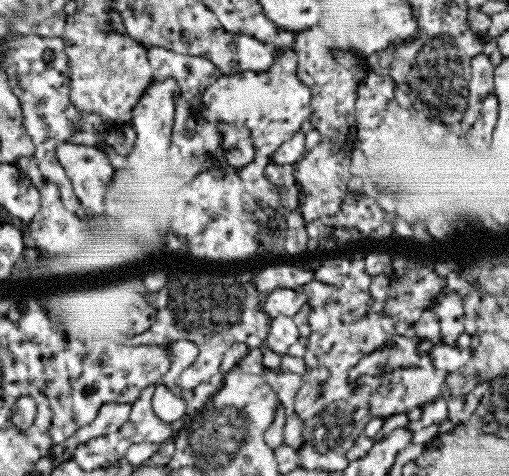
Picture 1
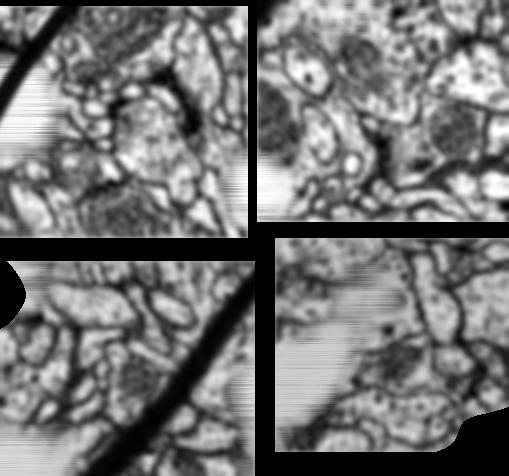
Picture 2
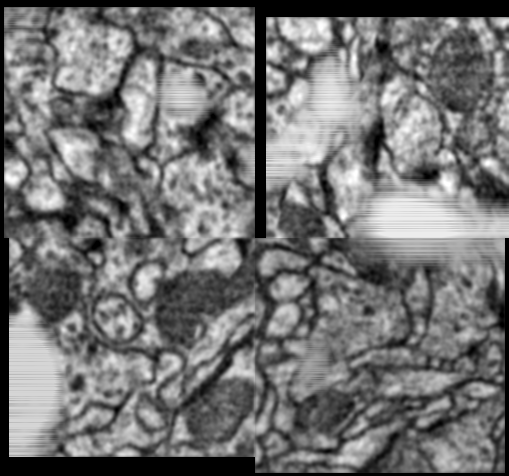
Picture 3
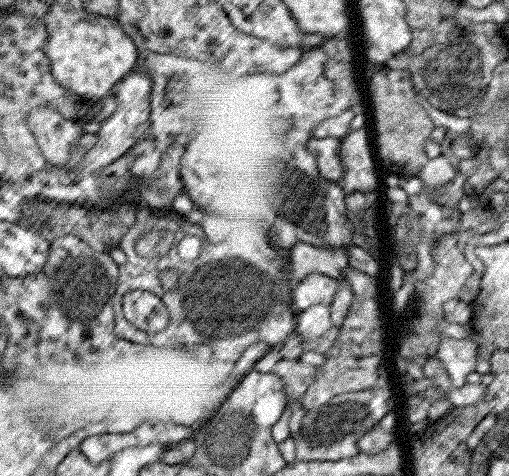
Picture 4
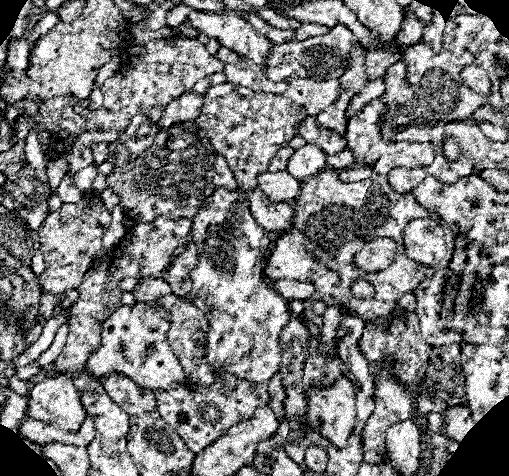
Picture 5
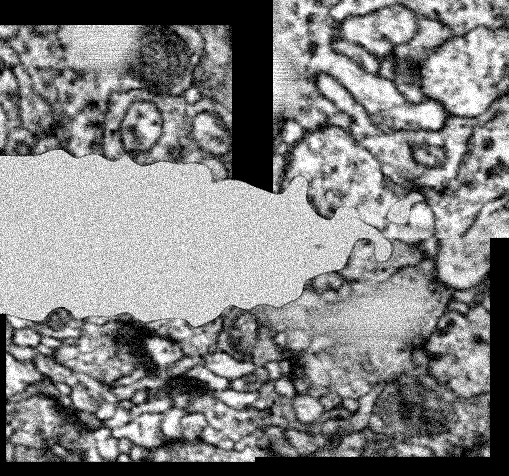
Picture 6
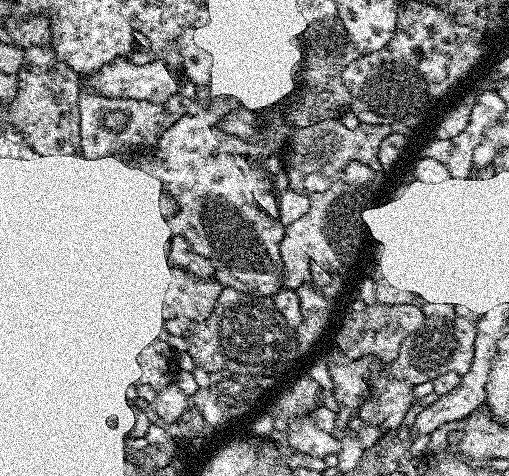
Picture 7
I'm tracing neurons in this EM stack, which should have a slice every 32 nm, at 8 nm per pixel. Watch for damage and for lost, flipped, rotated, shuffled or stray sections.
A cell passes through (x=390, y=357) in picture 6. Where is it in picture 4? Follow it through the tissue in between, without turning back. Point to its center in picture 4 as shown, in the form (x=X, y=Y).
(x=397, y=123)

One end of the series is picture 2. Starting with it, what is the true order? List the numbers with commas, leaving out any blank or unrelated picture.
2, 5, 3, 1, 7, 4, 6

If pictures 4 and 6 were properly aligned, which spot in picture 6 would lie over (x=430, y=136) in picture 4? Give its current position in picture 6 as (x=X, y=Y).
(x=343, y=398)

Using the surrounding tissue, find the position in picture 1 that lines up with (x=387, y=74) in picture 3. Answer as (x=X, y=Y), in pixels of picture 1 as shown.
(x=362, y=80)

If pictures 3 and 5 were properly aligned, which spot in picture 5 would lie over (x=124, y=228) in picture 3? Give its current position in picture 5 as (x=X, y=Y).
(x=347, y=327)

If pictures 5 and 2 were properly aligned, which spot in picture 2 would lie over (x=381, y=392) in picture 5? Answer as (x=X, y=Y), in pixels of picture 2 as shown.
(x=446, y=186)

